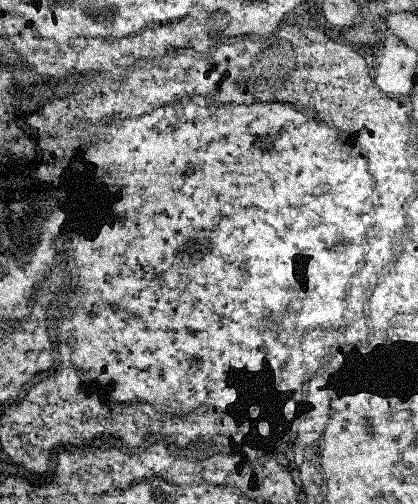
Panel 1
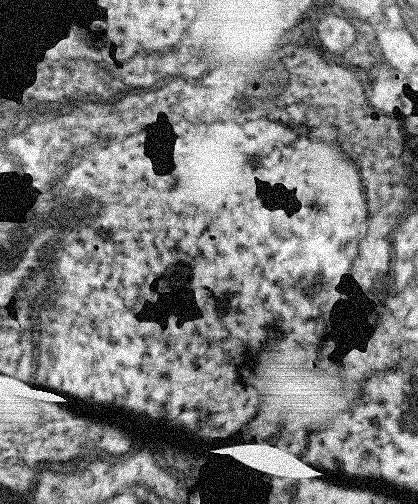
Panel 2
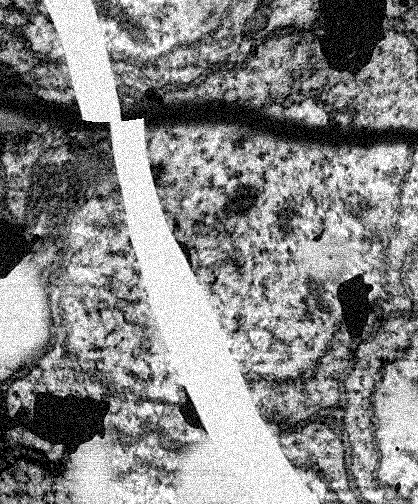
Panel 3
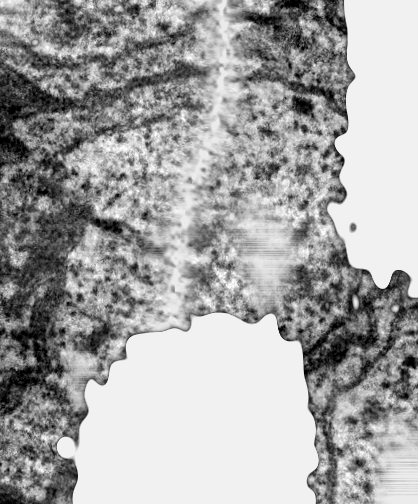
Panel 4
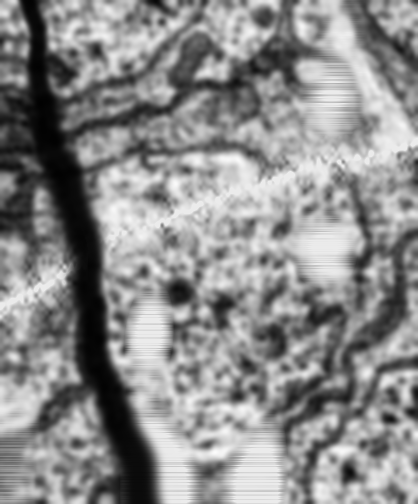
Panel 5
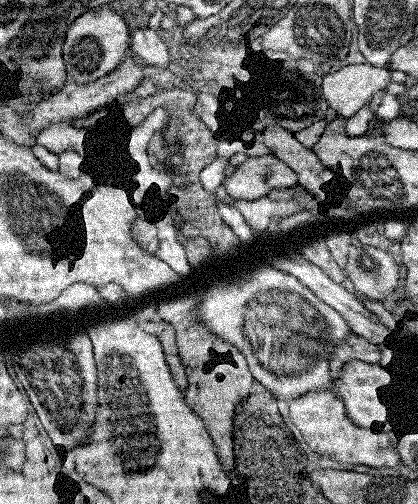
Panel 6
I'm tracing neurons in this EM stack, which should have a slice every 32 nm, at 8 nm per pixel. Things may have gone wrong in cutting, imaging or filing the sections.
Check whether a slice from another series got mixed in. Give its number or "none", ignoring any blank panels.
6

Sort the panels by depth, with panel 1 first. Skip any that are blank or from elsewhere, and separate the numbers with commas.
1, 2, 3, 5, 4

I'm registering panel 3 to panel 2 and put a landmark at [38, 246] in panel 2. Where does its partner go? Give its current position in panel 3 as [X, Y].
[51, 207]

